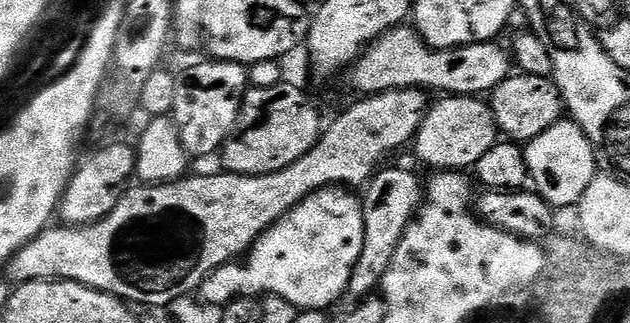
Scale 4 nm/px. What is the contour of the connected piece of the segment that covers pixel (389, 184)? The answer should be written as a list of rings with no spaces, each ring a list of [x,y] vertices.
[[[383,167],[374,173],[374,179],[365,185],[364,193],[361,197],[362,213],[364,214],[364,246],[360,250],[360,258],[356,258],[356,266],[350,275],[349,295],[355,296],[354,300],[361,302],[371,294],[379,291],[382,280],[386,276],[388,266],[392,262],[392,258],[396,254],[396,246],[400,246],[404,230],[409,226],[410,220],[418,212],[418,207],[422,205],[422,197],[424,195],[424,184],[420,179],[417,180],[412,173],[406,168],[390,168]]]

